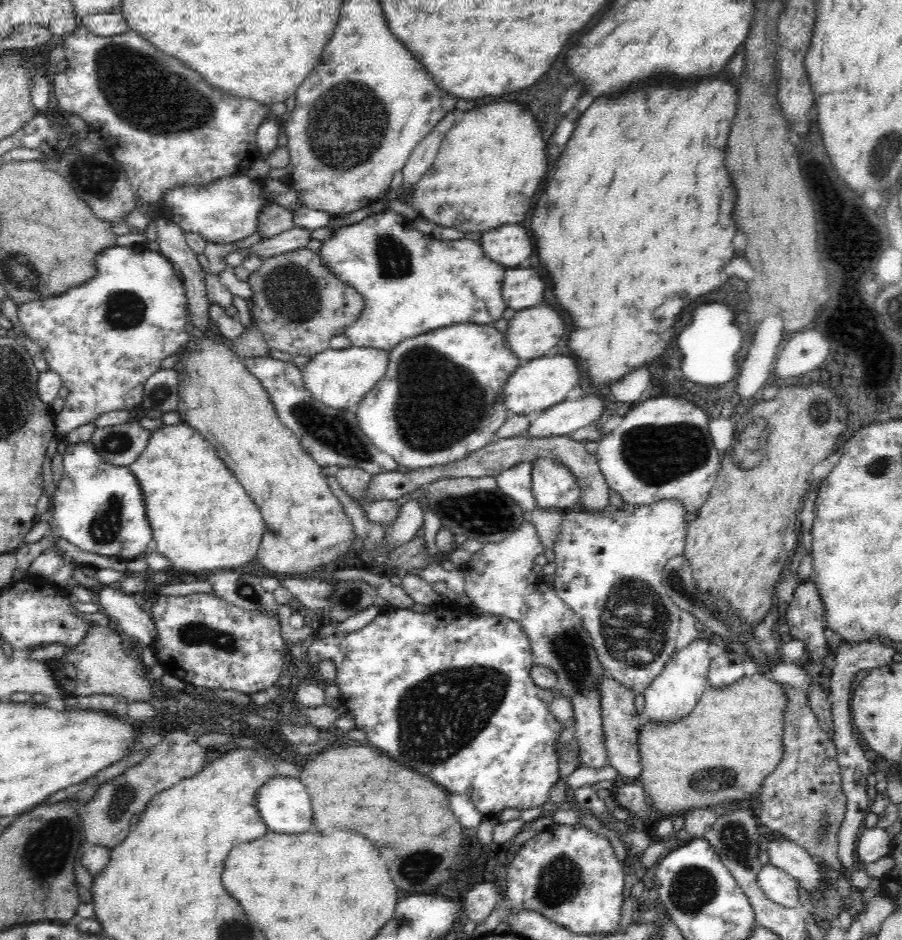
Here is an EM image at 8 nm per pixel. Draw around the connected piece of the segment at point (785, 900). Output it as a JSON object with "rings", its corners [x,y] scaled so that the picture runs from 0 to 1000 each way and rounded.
{"rings":[[[851,918],[839,930],[840,944],[858,960],[880,966],[886,960],[884,936]]]}

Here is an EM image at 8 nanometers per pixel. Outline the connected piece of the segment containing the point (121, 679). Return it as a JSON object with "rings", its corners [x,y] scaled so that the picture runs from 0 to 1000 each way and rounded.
{"rings":[[[109,665],[85,686],[74,688],[72,699],[58,701],[51,706],[55,710],[59,720],[67,722],[69,733],[76,740],[113,738],[134,743],[140,749],[151,746],[171,747],[173,745],[173,735],[169,733],[171,727],[162,722],[157,706],[151,706],[144,699],[141,687],[126,668]]]}

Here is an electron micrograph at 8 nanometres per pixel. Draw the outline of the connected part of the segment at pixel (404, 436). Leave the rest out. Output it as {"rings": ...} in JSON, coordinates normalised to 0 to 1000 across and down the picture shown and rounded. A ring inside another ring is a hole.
{"rings":[[[512,344],[511,346],[502,346],[490,349],[490,351],[481,351],[466,355],[460,360],[452,360],[445,363],[441,368],[435,370],[430,377],[429,394],[424,402],[417,407],[417,411],[408,419],[394,435],[396,450],[399,452],[404,462],[415,471],[415,474],[425,482],[431,483],[443,496],[450,496],[453,500],[463,500],[483,495],[493,495],[517,487],[521,481],[528,481],[532,477],[537,477],[550,468],[550,460],[567,440],[559,435],[557,424],[553,417],[557,416],[558,409],[565,402],[565,399],[575,390],[576,383],[565,374],[562,368],[559,368],[559,356],[552,353],[548,347],[531,346],[528,344]]]}

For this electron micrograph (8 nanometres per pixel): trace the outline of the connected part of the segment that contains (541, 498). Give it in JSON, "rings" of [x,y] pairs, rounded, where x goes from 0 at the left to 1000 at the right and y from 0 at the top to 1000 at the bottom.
{"rings":[[[594,487],[589,494],[594,538],[611,543],[640,539],[642,511],[631,498],[614,487]]]}

